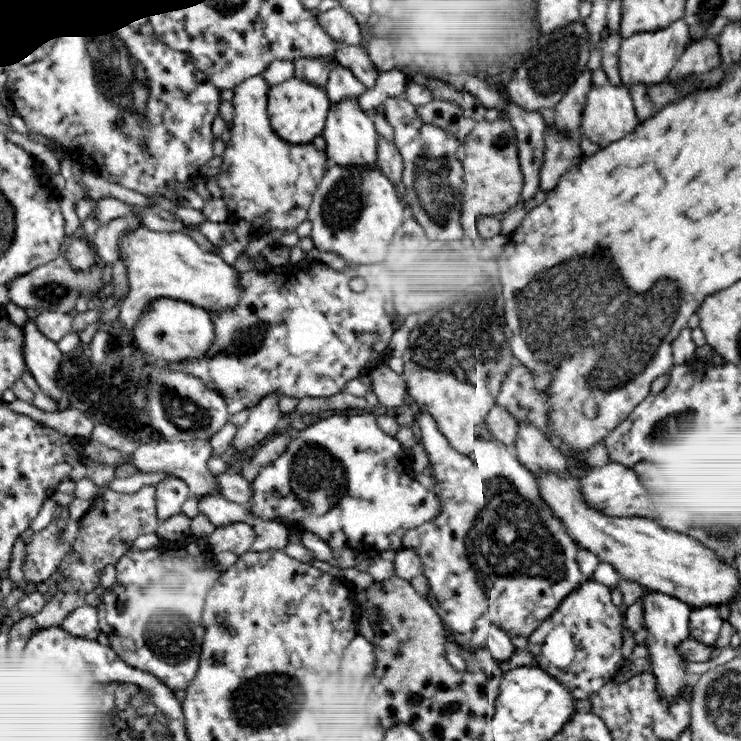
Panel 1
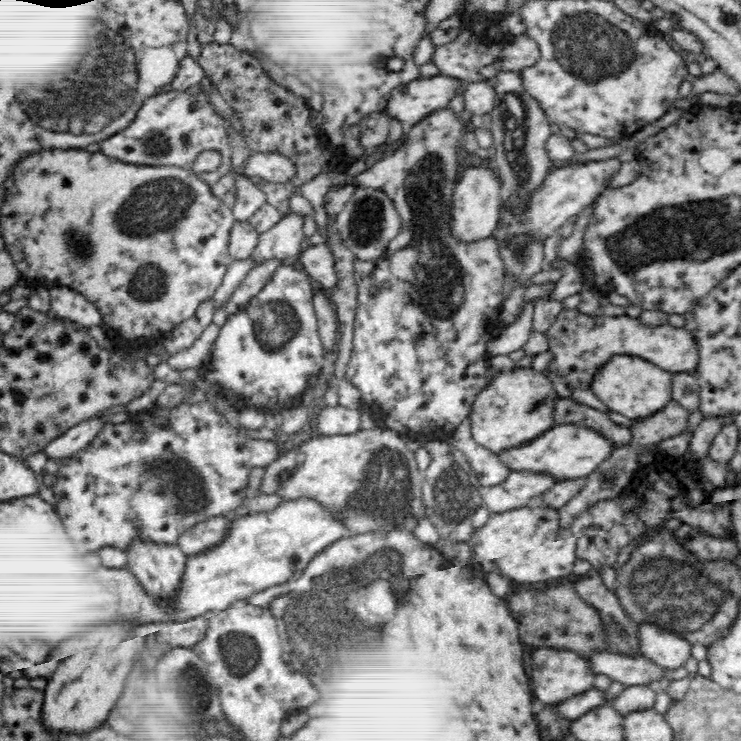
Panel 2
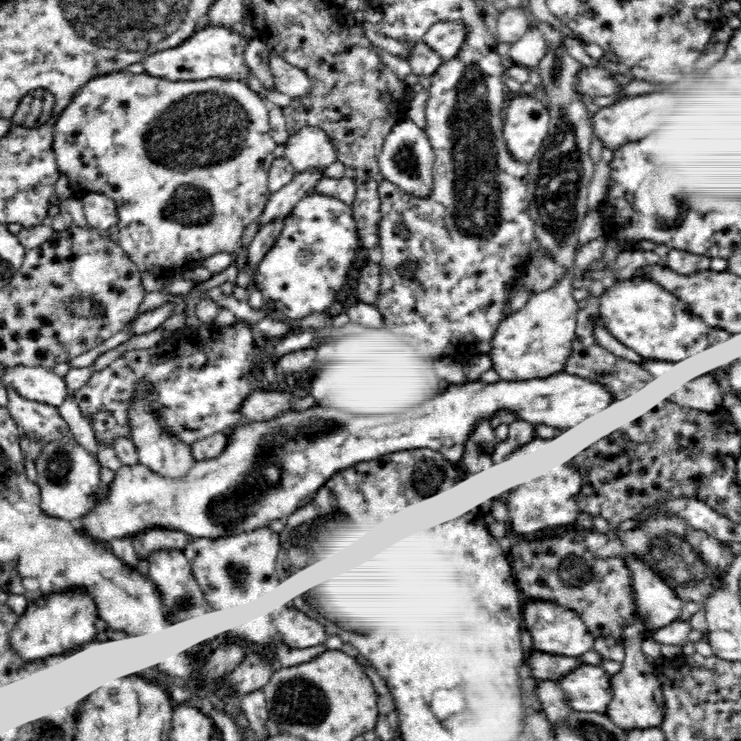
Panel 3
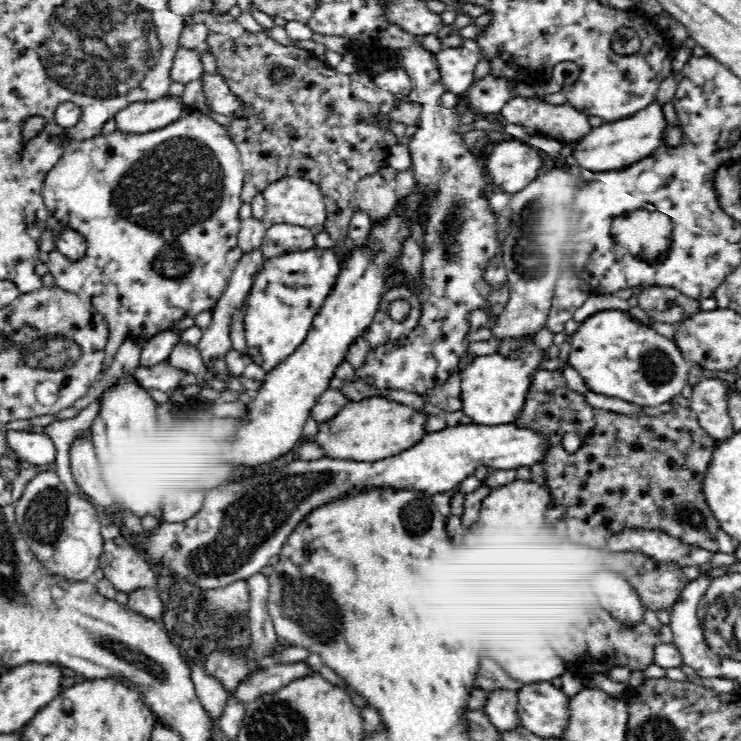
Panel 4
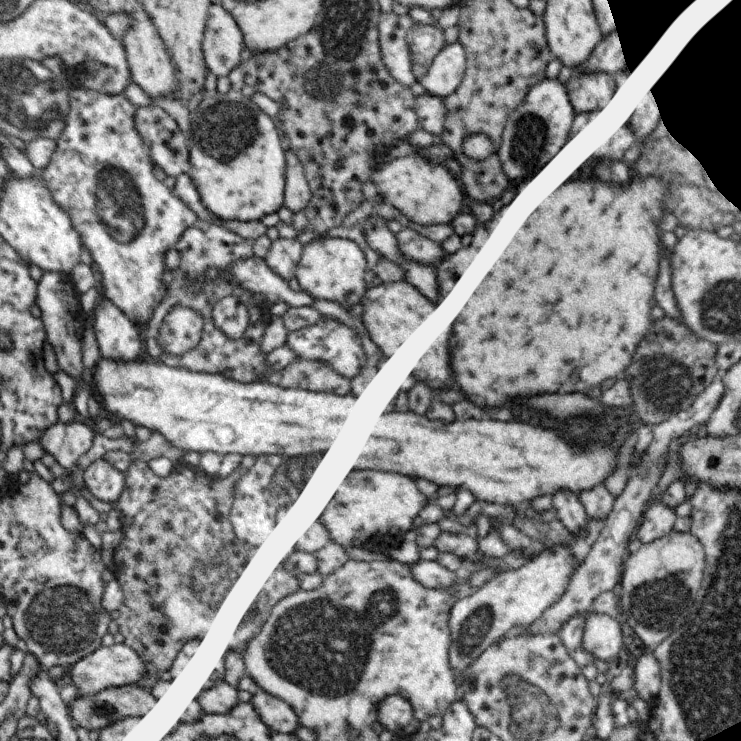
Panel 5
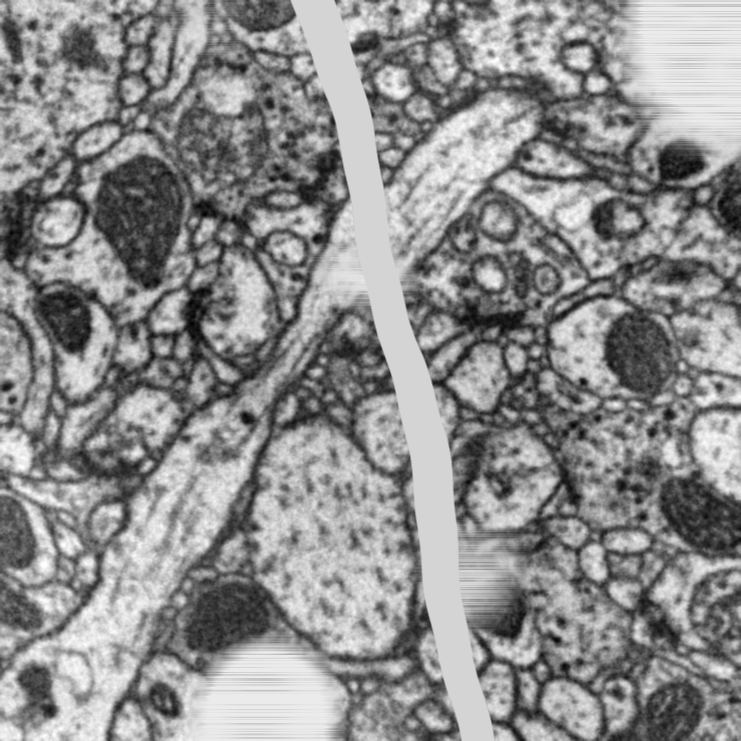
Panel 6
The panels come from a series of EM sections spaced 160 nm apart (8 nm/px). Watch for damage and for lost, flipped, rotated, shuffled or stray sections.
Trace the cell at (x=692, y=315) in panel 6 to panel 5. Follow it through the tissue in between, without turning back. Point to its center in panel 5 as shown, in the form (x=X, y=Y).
(x=179, y=12)

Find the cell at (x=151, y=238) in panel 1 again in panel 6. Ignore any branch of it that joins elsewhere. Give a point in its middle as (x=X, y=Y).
(x=685, y=146)

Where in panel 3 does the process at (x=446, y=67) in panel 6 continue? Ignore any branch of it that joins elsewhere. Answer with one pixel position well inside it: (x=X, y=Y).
(x=513, y=23)

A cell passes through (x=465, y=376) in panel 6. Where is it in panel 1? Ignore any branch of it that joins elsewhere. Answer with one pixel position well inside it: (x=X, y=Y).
(x=354, y=213)

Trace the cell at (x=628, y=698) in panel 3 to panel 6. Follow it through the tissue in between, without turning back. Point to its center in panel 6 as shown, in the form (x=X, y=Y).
(x=568, y=704)

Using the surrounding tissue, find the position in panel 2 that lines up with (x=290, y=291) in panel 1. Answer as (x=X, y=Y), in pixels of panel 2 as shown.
(x=470, y=341)

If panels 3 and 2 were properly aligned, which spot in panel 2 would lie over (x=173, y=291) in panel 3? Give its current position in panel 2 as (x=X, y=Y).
(x=138, y=377)

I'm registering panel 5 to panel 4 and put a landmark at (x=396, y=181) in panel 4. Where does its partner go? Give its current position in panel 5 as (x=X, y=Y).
(x=185, y=439)

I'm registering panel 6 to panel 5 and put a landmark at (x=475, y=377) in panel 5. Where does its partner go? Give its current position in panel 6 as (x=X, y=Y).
(x=315, y=458)

